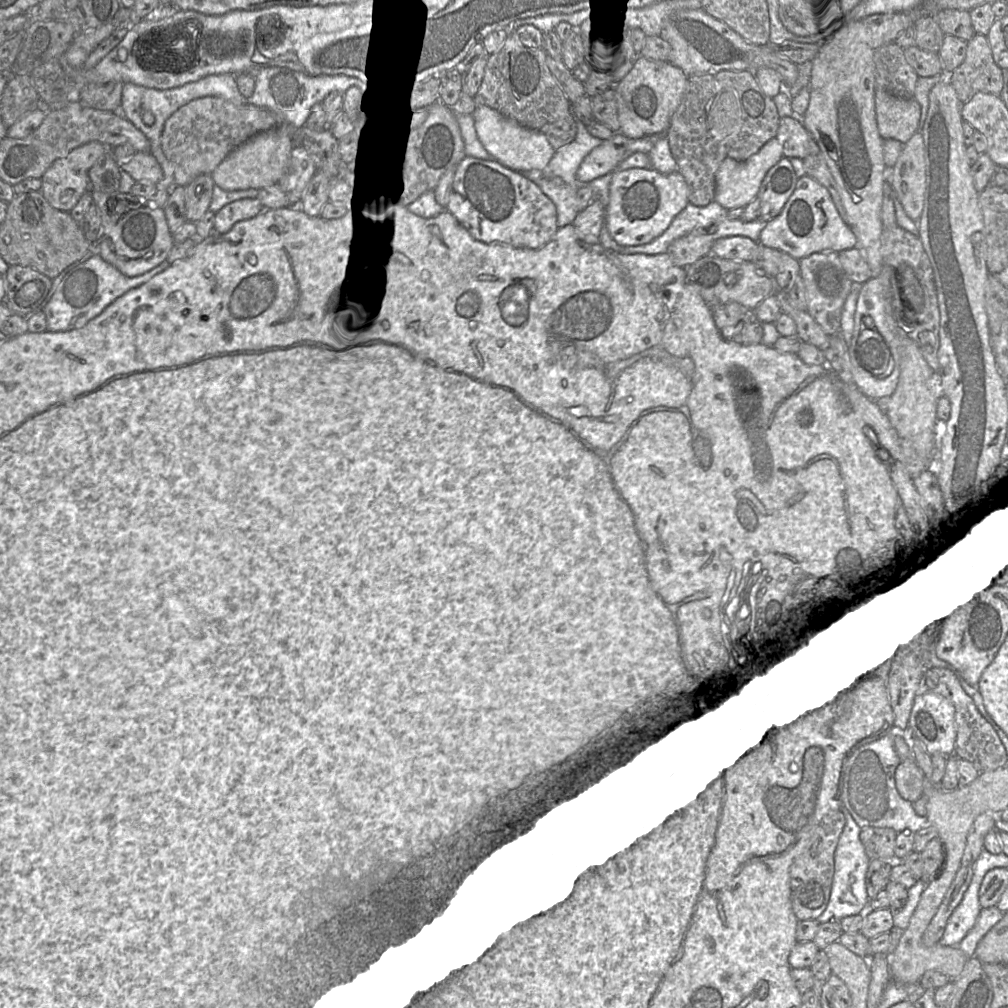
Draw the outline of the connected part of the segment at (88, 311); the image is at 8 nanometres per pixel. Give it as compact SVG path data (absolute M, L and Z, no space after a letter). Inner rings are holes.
M97 253L65 269L52 280L50 298L42 308L46 318L46 330L63 332L82 328L97 317L108 305L131 289L148 282L170 266L166 259L152 270L136 277L127 277L105 262Z

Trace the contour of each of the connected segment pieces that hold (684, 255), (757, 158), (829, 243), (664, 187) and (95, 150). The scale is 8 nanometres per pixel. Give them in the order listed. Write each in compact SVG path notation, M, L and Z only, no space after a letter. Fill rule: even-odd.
M695 229L672 242L666 253L675 265L687 267L701 257L713 253L711 250L714 242L712 234L704 229Z
M774 137L745 161L737 161L729 157L725 158L716 172L714 200L727 210L739 207L744 208L755 197L758 197L758 192L766 173L782 157L784 157L782 145L777 137Z
M807 174L798 178L795 190L781 213L766 222L758 243L801 260L813 253L841 252L857 246L857 238L841 218L826 187Z
M654 168L616 169L612 172L606 224L620 246L644 245L660 236L688 203L688 187L678 170L662 174Z
M92 141L72 150L67 156L56 160L41 177L41 193L55 209L70 212L84 193L90 191L89 170L105 153L105 145Z

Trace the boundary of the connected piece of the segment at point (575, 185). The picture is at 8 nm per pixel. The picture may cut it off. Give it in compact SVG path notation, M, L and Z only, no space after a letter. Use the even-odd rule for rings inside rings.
M576 120L577 133L574 140L559 149L555 153L549 163L541 170L516 171L520 172L529 180L533 181L541 191L551 199L555 204L557 211L557 225L558 228L564 227L573 223L574 219L579 213L577 205L577 190L580 186L576 179L576 173L583 161L583 159L597 146L601 145L604 140L592 136L587 127L582 121Z

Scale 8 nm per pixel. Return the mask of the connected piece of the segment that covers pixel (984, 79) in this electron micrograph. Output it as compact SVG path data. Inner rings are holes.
M975 33L968 41L964 61L950 73L959 100L968 102L976 93L1000 96L1003 70L994 62L987 36Z

